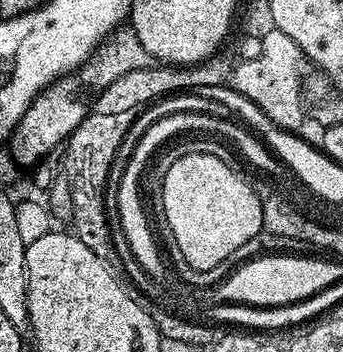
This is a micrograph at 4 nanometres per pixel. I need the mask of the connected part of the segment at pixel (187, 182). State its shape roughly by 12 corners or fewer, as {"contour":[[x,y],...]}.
{"contour":[[210,153],[162,177],[162,213],[188,269],[263,232],[261,196]]}

